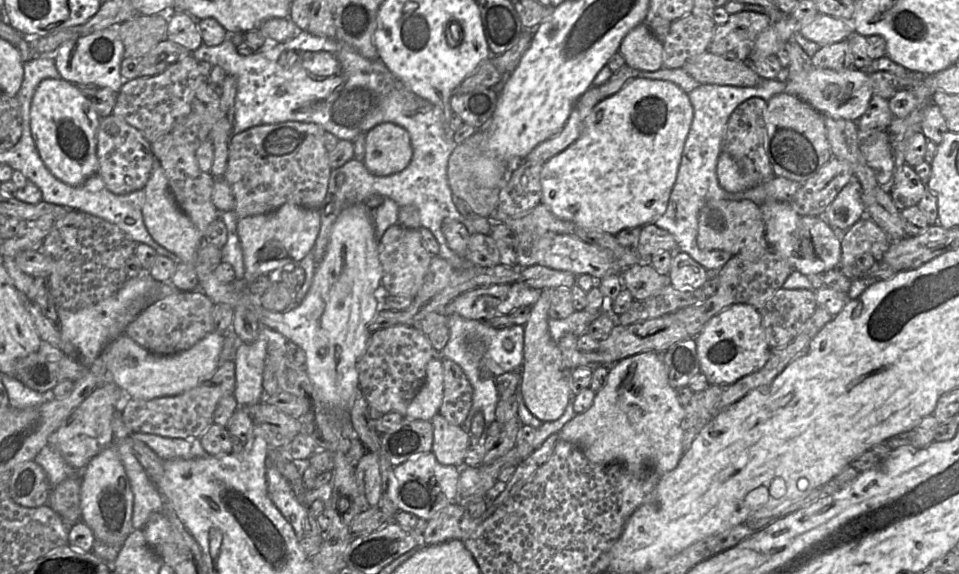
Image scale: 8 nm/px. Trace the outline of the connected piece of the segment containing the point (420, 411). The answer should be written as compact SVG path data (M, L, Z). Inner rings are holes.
M434 356L427 365L426 381L408 406L405 417L428 420L439 412L444 394L442 358Z

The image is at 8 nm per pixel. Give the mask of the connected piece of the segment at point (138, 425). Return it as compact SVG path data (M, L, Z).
M225 361L218 365L209 379L181 394L148 400L125 397L121 404L122 419L134 433L149 433L173 438L198 438L213 423L213 415L219 401L227 395L233 395L235 385L235 363Z

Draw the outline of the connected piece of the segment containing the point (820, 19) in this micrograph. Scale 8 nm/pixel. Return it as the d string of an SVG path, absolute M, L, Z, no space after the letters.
M818 13L811 22L800 25L799 33L820 47L846 40L853 31L851 23Z

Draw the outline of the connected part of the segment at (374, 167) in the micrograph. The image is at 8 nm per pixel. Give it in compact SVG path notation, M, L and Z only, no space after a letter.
M381 123L366 133L363 163L373 175L387 176L403 171L412 155L409 133L395 123Z

